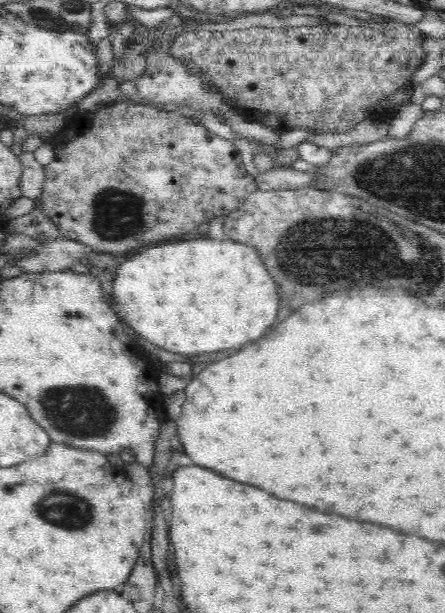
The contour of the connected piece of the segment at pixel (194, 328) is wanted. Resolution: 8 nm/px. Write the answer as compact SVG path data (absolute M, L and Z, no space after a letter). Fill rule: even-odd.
M225 238L224 241L217 239L192 239L186 241L176 241L173 243L157 243L151 246L145 246L130 260L126 260L116 267L116 276L112 282L112 310L114 313L123 320L131 330L135 331L135 334L147 340L149 344L161 348L161 350L167 350L167 352L174 352L175 354L181 354L184 356L200 356L204 354L212 354L227 350L227 348L240 348L243 344L251 340L257 340L267 333L267 328L271 327L271 324L277 320L277 310L279 310L279 300L277 294L277 284L273 282L273 278L267 274L267 270L263 268L257 251L249 246L245 246L242 242L235 242Z

